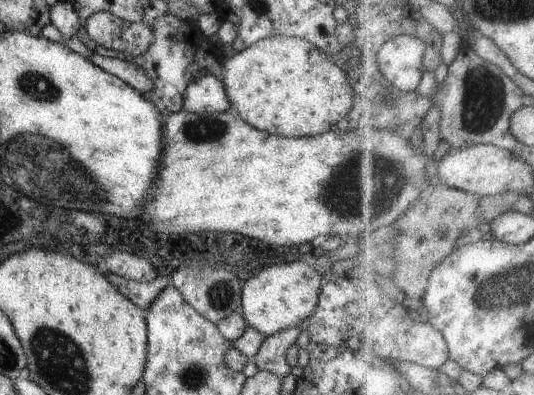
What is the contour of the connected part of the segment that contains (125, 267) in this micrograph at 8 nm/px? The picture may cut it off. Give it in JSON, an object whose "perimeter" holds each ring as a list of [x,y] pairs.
{"perimeter":[[[109,253],[109,255],[101,255],[100,266],[106,271],[116,273],[128,280],[138,282],[152,282],[157,277],[157,271],[153,269],[153,265],[137,255],[131,253]]]}

